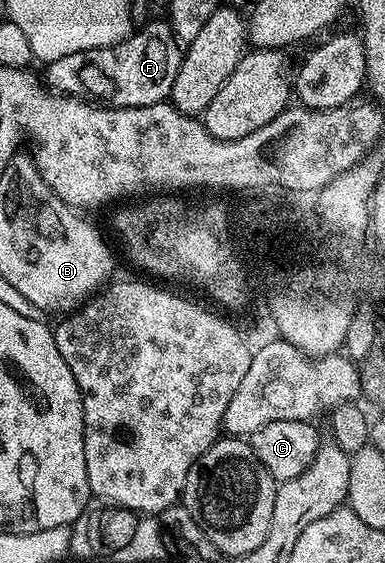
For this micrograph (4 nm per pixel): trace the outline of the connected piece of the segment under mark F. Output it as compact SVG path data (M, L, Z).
M147 21L145 26L135 29L126 41L114 46L60 56L60 60L45 67L45 85L59 94L69 94L95 104L103 102L107 106L140 108L167 101L172 84L176 84L176 72L180 72L184 50L174 37L169 21L154 21Z

